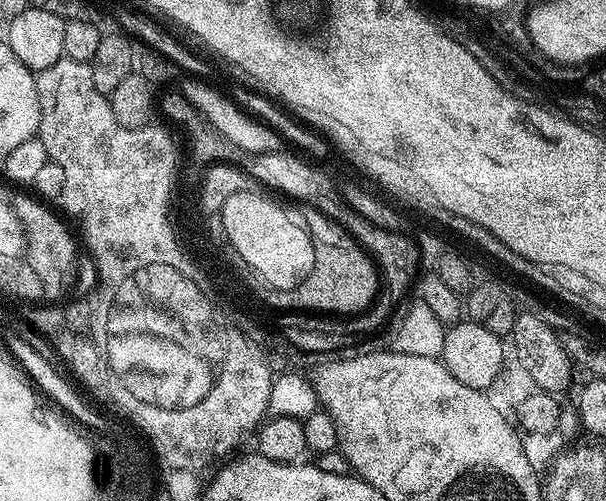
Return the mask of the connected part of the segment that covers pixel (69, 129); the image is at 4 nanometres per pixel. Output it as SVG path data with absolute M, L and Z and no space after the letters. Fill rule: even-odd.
M63 57L60 61L56 61L56 65L48 65L48 69L37 72L36 75L36 89L38 90L38 96L40 97L40 125L38 126L37 138L44 141L44 149L48 149L50 154L50 161L60 165L60 168L64 169L64 181L63 193L60 198L60 203L66 206L65 214L67 216L75 215L78 218L78 223L82 226L82 235L86 238L86 247L90 250L90 255L94 258L93 268L96 273L104 273L104 279L112 277L108 271L112 271L112 267L118 269L118 255L122 251L130 251L134 247L138 247L138 251L142 251L138 257L144 257L148 259L148 263L142 263L140 265L140 288L134 292L135 299L142 302L137 308L126 307L122 310L112 311L108 309L108 303L104 301L106 297L102 297L102 307L98 309L98 339L102 339L102 347L106 347L106 351L110 351L110 363L114 363L114 371L118 371L118 375L122 375L122 383L126 383L126 387L130 387L130 391L134 391L134 395L142 395L142 399L150 399L150 403L158 403L158 407L166 407L166 411L130 411L130 415L134 415L134 420L138 419L138 424L141 427L146 427L146 431L150 431L150 435L154 435L154 443L158 443L158 451L162 451L162 459L165 459L166 463L171 463L174 467L198 467L207 462L207 460L214 459L214 456L219 459L225 460L231 453L237 452L238 446L242 443L242 438L245 435L253 436L257 432L260 424L267 418L268 408L264 406L264 387L256 389L254 387L254 393L246 393L246 405L244 407L224 407L224 411L220 411L220 407L206 407L208 403L202 403L204 401L204 393L202 389L206 391L208 385L210 385L210 367L214 367L214 361L216 361L216 351L224 351L224 341L226 341L225 332L231 329L231 324L221 319L221 314L213 314L210 312L210 307L206 305L206 300L202 299L198 294L198 289L194 288L192 284L193 278L191 274L188 274L187 268L183 266L181 262L175 261L171 256L178 255L179 251L174 249L168 249L170 243L168 243L168 230L166 228L166 216L163 214L165 211L165 194L168 192L169 186L174 181L169 174L169 170L172 169L173 152L170 147L170 142L167 142L165 135L161 135L156 130L142 128L142 127L125 127L120 125L120 121L116 121L116 113L112 113L112 105L109 98L100 93L100 89L96 89L95 83L92 82L92 69L89 62L81 63L80 61L70 60ZM112 237L114 237L114 243L116 243L116 237L118 237L118 251L116 247L112 247ZM198 377L202 377L200 381L200 399L194 401L190 405L190 397L188 397L188 391L192 389L192 383L196 381L198 383Z

